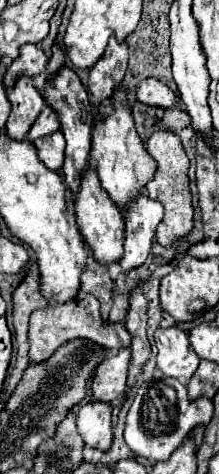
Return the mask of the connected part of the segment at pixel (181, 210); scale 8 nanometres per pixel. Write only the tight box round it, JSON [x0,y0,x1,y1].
[147,130,195,246]

